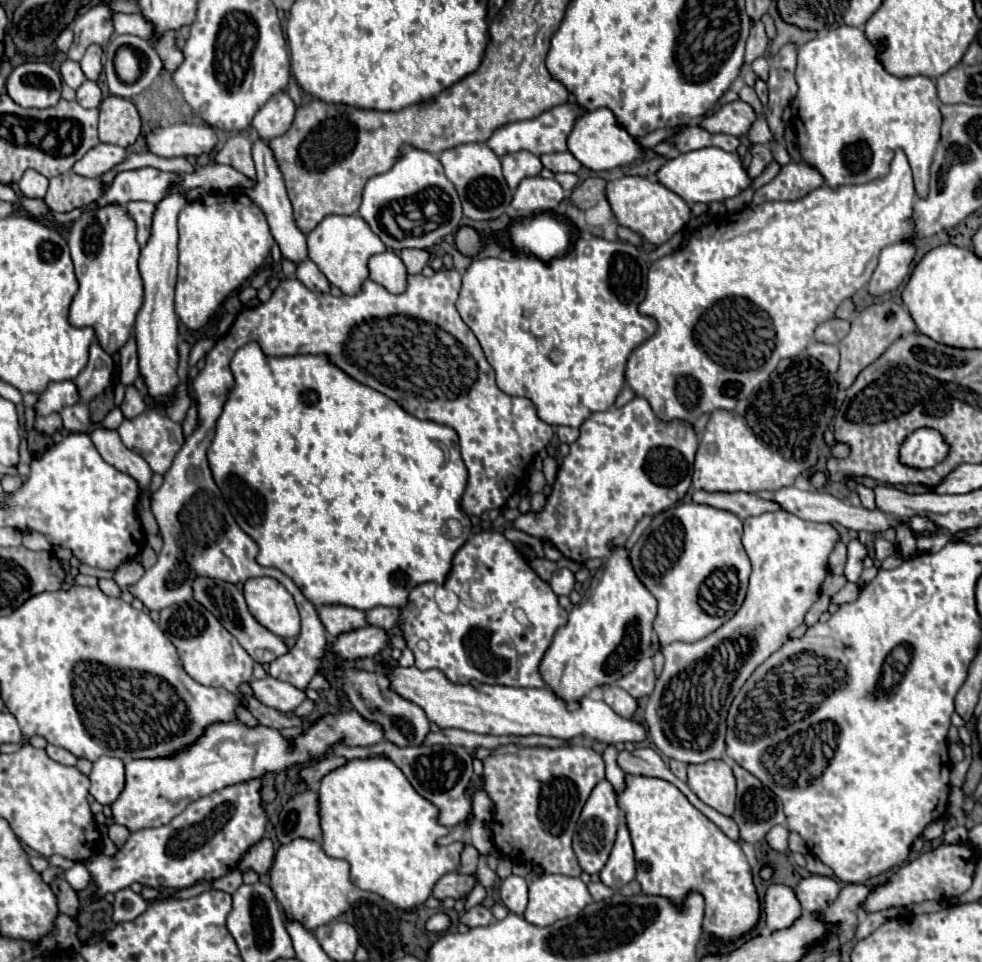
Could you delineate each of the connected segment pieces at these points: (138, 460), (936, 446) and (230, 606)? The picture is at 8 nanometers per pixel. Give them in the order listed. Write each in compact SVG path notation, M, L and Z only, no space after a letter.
M97 427L93 433L91 433L91 441L93 445L97 447L99 455L109 463L113 465L115 469L119 469L121 473L129 473L137 485L139 485L139 493L145 493L151 485L151 477L153 477L153 471L151 467L147 465L147 461L137 455L135 451L127 449L121 441L119 441L119 435L117 431L109 431L109 429L103 429L103 427Z
M917 429L907 437L901 449L901 461L905 465L927 469L943 461L947 455L947 445L943 443L943 437L935 433L935 429Z
M195 577L193 579L193 597L207 609L211 611L219 621L221 625L233 635L237 637L237 641L241 643L241 647L257 661L257 663L271 663L275 657L287 653L287 645L281 637L273 635L269 629L265 629L261 623L255 621L255 617L249 613L247 605L245 605L245 599L243 599L243 593L233 585L233 583L227 583L227 581L221 581L221 579L211 579L211 577Z

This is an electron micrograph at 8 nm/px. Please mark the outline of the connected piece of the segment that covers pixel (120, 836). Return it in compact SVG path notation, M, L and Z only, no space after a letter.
M113 823L111 827L109 827L109 837L113 839L113 843L117 845L117 847L121 847L125 841L127 841L127 837L131 835L131 831L125 827L125 825L119 825L119 823Z

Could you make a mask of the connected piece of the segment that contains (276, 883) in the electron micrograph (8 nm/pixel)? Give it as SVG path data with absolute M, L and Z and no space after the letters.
M295 839L291 841L291 845L281 845L269 875L271 889L283 913L287 915L287 921L299 921L311 933L317 927L331 923L365 895L351 883L347 861L327 857L317 841Z

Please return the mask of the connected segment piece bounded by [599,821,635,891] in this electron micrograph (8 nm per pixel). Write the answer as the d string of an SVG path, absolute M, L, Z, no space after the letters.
M621 821L617 831L617 841L613 845L613 851L609 855L609 861L601 869L599 877L601 881L611 887L613 891L619 891L623 885L635 879L635 859L633 859L633 845L629 839L629 831L625 821Z

